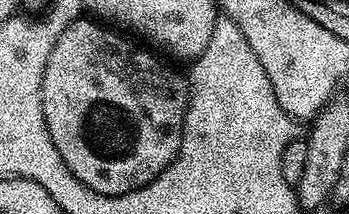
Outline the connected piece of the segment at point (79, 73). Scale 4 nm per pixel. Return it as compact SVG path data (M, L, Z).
M81 18L76 20L56 40L54 50L50 50L50 58L46 62L46 70L42 78L42 94L40 97L42 98L44 121L58 154L62 154L62 162L66 162L66 166L74 174L74 178L78 178L86 186L90 186L90 190L94 190L103 196L121 196L127 192L138 190L142 186L149 184L154 178L158 178L158 174L162 174L162 170L166 170L166 166L170 166L170 162L176 159L182 142L182 134L184 133L184 116L188 113L190 84L185 73L183 76L182 73L167 68L163 64L165 61L155 51L149 50L139 43L136 43L136 45L131 44L131 42L136 43L129 39L127 35L121 34L119 31L97 22L95 19Z

